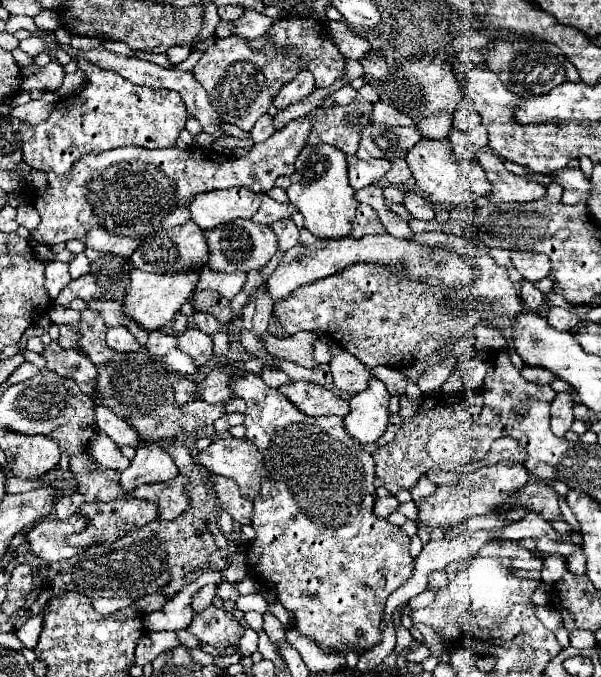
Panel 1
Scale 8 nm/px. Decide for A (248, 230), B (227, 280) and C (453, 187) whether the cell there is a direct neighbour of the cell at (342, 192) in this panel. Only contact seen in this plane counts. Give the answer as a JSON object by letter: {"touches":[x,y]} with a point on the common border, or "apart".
{"A":"apart","B":"apart","C":"apart"}

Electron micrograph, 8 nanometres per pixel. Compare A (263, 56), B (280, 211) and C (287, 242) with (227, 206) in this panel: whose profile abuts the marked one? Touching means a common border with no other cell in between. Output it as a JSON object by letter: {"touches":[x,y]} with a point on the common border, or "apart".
{"A":"apart","B":{"touches":[258,208]},"C":"apart"}

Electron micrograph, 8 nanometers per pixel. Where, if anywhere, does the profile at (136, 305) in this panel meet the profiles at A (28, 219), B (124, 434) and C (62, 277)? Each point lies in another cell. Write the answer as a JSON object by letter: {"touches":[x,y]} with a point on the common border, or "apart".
{"A":"apart","B":"apart","C":"apart"}

